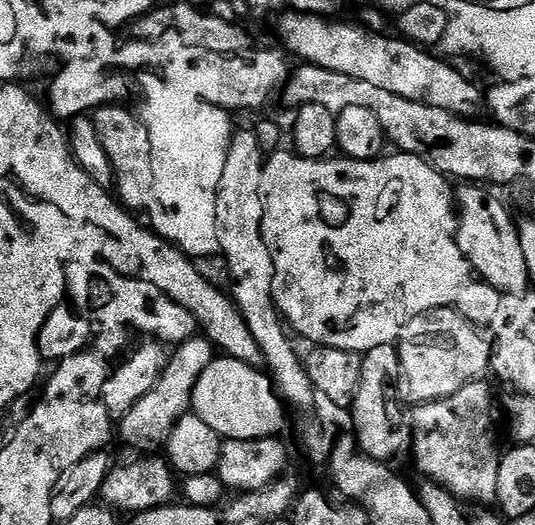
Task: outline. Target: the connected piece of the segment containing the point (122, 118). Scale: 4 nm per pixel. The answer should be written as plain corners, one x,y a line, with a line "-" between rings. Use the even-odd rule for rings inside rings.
108,104
94,111
93,121
103,141
105,152
115,169
117,198
126,209
132,212
146,211
155,200
153,164
157,159
157,147
138,113
129,111
123,104

